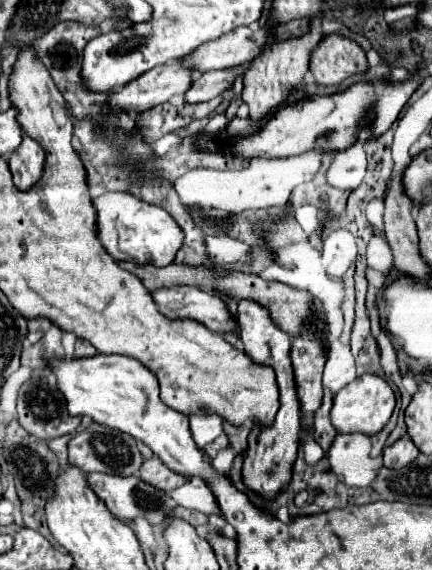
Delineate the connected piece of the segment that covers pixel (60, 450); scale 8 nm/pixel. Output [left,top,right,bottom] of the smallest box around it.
[47,437,71,463]

